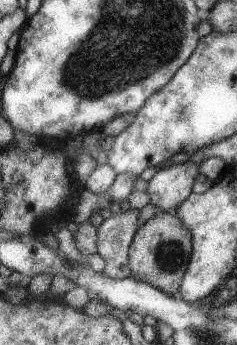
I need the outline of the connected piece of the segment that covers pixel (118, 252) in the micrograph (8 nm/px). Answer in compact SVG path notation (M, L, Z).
M128 205L119 212L110 216L108 219L97 220L97 230L98 230L98 249L97 253L102 256L102 260L105 262L105 269L103 270L109 278L120 278L125 279L131 276L130 268L128 268L129 260L129 248L140 226L140 209L134 210Z

